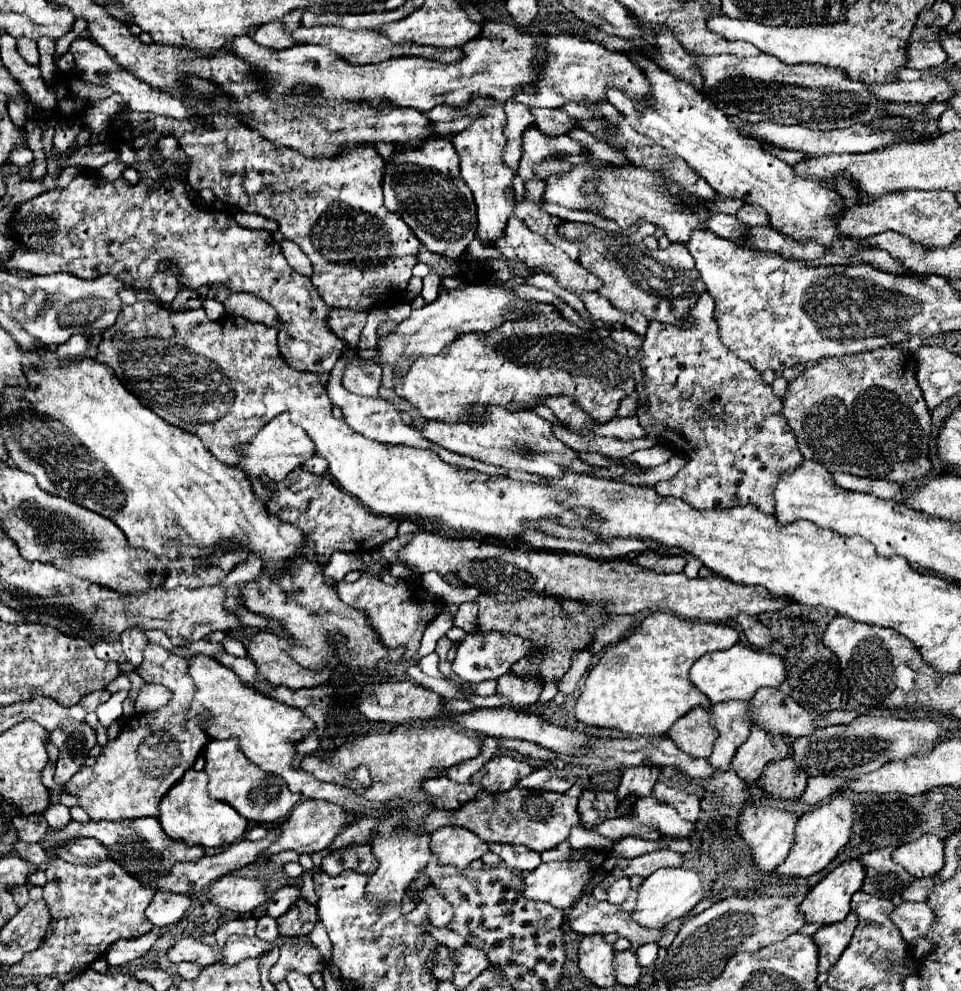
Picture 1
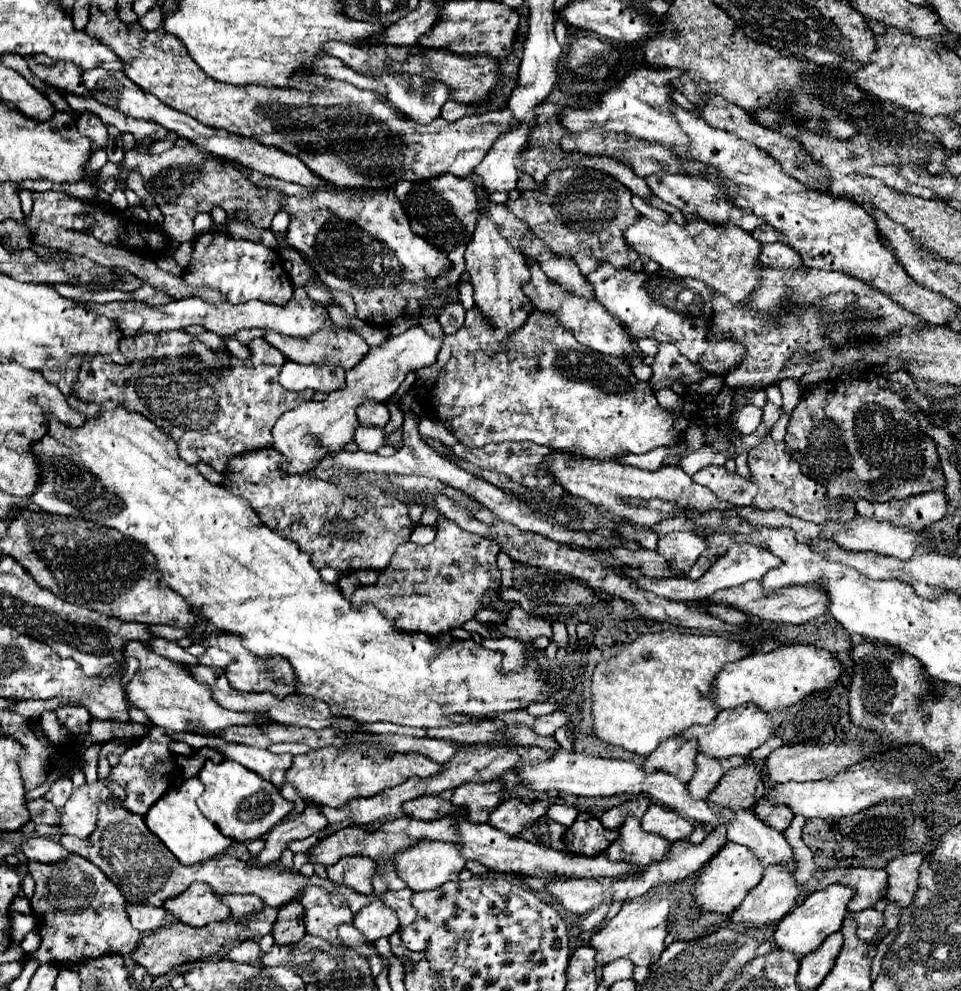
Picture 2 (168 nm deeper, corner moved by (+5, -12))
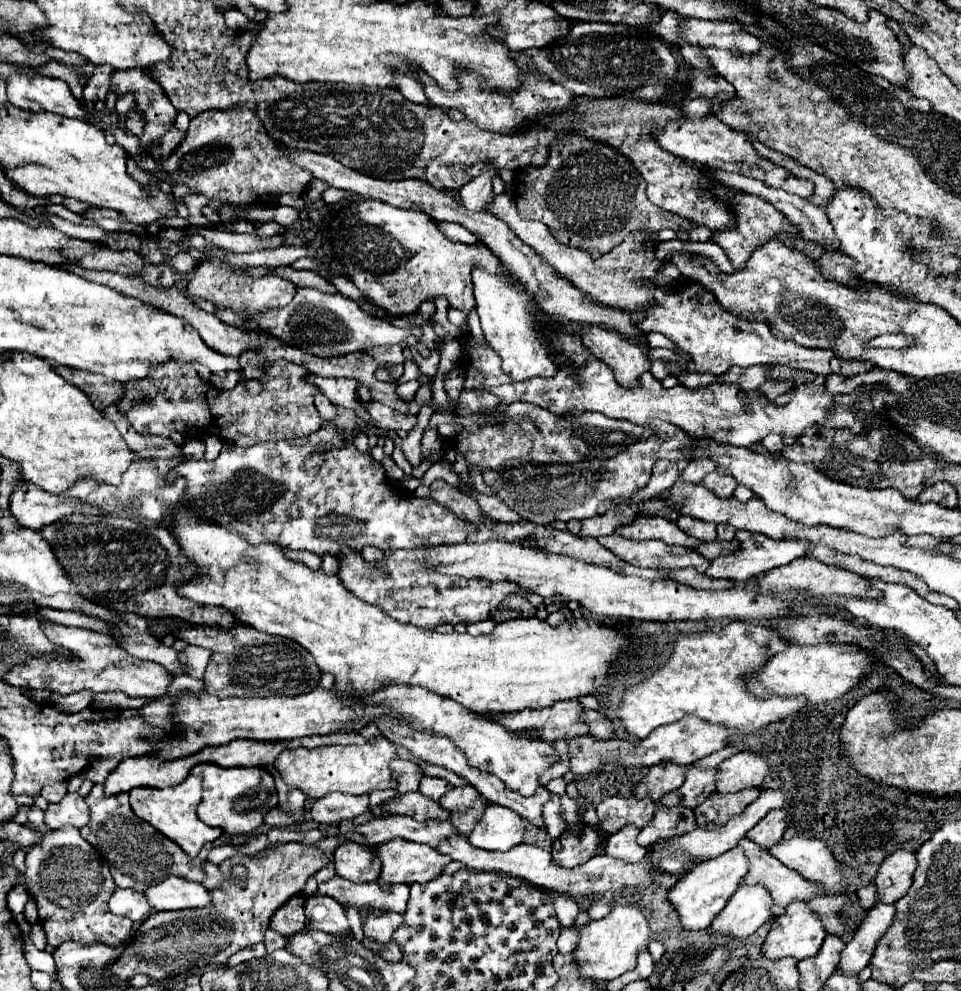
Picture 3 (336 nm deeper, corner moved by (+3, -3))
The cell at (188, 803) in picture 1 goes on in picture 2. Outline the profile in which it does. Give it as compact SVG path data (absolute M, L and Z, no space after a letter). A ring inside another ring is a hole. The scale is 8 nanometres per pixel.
M198 777L184 779L182 785L170 787L170 791L162 799L158 799L156 805L152 805L148 815L144 817L148 829L152 829L152 833L158 835L158 839L184 865L194 865L204 859L212 859L224 853L232 845L232 839L222 835L222 831L214 823L210 823L210 819L206 819L196 807L196 799L202 795L202 791L204 791L204 785L200 783Z

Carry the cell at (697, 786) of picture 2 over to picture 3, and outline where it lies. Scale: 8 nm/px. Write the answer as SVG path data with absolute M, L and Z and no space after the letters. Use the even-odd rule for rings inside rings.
M694 766L686 768L686 780L680 788L668 792L662 796L662 806L686 806L692 808L702 804L702 800L708 798L708 794L714 790L714 776L716 770L698 770Z

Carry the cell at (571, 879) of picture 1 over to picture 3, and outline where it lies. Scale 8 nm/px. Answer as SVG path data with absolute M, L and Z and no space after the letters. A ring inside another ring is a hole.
M764 790L764 792L760 792L760 796L758 796L756 802L752 802L740 816L730 818L724 826L718 826L718 828L714 828L714 830L708 830L706 826L696 826L696 830L692 830L692 832L688 832L688 834L684 834L684 836L672 838L672 840L668 840L668 842L660 842L660 844L654 846L652 850L662 856L662 858L660 858L660 868L662 868L662 870L666 870L666 872L670 872L670 874L686 874L686 872L692 870L694 864L684 866L682 856L696 856L696 864L700 864L700 862L704 862L704 860L716 858L718 854L724 854L726 850L732 850L732 848L746 836L746 832L748 832L752 826L756 826L758 820L762 820L762 818L764 818L770 810L774 810L774 808L782 808L782 804L784 804L784 792L782 792L782 790Z

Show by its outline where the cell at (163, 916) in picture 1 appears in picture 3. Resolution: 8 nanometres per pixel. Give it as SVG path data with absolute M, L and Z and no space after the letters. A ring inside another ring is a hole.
M116 888L114 894L110 896L110 902L108 902L108 908L112 914L118 914L118 916L126 916L134 922L142 922L144 918L148 918L150 914L154 914L154 910L150 910L144 894L136 892L136 890L130 890L130 888Z

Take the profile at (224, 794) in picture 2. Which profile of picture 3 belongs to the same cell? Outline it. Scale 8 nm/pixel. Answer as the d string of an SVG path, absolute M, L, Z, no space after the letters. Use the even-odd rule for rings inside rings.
M196 764L192 768L194 776L204 780L204 796L198 804L198 818L208 824L222 828L226 834L248 834L262 826L264 816L278 804L274 778L268 770L256 766L234 766L222 768L218 764Z

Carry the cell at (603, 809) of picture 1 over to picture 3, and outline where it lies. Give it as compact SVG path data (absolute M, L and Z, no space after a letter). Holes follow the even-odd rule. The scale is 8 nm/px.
M590 826L582 830L582 836L574 836L572 832L564 832L554 844L552 844L552 858L560 866L580 866L582 862L588 862L598 850L598 832Z

